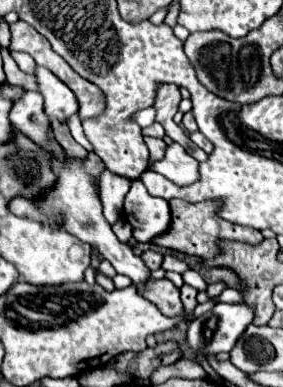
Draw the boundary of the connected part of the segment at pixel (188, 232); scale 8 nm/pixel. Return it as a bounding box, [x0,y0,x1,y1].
[153,200,263,258]

